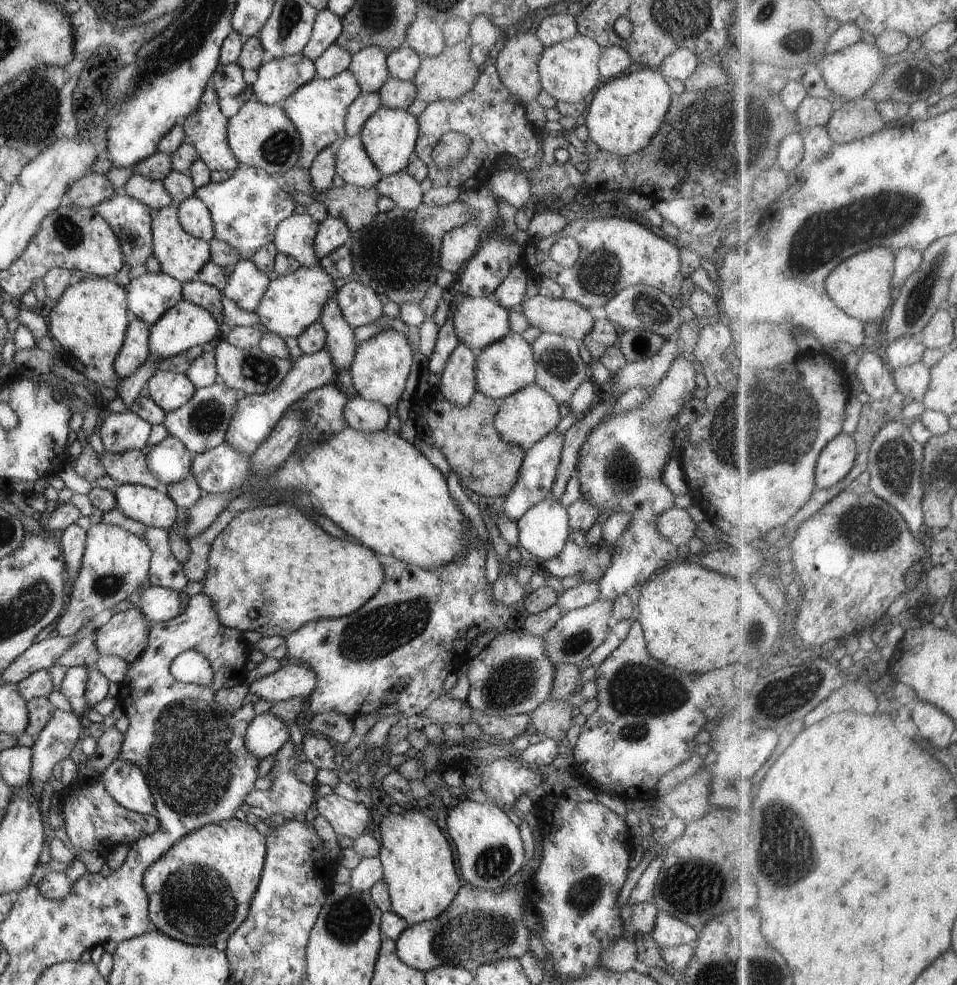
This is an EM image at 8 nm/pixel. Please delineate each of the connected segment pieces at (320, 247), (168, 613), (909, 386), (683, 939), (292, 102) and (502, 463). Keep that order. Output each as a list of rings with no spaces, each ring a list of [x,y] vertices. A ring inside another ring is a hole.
[[[328,216],[319,224],[318,234],[314,238],[314,252],[318,258],[328,256],[350,241],[352,233],[341,219]]]
[[[149,585],[143,589],[135,608],[144,614],[148,622],[162,623],[179,616],[182,612],[182,598],[179,592],[170,588]]]
[[[923,361],[918,362],[914,366],[906,366],[896,370],[895,378],[899,391],[906,394],[908,398],[924,401],[933,384],[933,368]]]
[[[659,911],[651,936],[662,950],[667,947],[695,943],[698,934],[692,926],[688,926],[682,920]]]
[[[350,70],[339,73],[338,76],[330,79],[321,79],[320,77],[310,80],[310,83],[304,84],[298,88],[290,98],[278,102],[294,127],[300,134],[302,150],[300,162],[306,169],[310,169],[314,158],[328,146],[334,146],[342,143],[346,138],[345,119],[350,104],[363,94],[354,74]]]
[[[438,388],[432,389],[421,399],[416,398],[419,412],[414,420],[417,436],[436,447],[456,472],[466,489],[483,498],[505,498],[516,485],[525,451],[498,436],[494,430],[494,416],[498,402],[476,392],[470,404],[458,407],[451,404]]]

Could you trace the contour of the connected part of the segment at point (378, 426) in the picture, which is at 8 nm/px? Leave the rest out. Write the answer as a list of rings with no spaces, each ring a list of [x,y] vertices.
[[[356,396],[356,398],[350,398],[345,405],[344,419],[347,425],[355,430],[385,432],[389,422],[389,412],[381,403]]]

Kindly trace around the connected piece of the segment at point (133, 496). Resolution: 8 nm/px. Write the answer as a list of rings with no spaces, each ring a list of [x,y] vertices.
[[[118,484],[112,492],[116,509],[126,518],[166,531],[175,527],[177,505],[168,494],[134,484]]]

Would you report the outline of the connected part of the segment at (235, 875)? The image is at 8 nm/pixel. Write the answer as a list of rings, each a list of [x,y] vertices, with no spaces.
[[[236,818],[208,824],[184,836],[144,874],[142,886],[148,896],[148,917],[153,927],[188,945],[214,947],[218,942],[226,942],[248,916],[266,860],[266,844],[265,836],[254,826]]]

